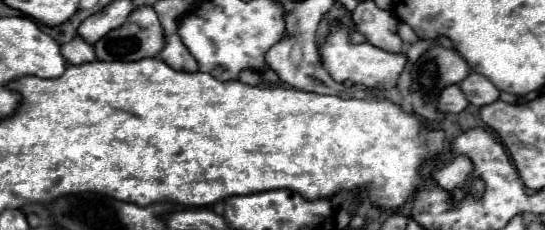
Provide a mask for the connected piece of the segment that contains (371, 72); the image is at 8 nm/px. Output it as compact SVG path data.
M331 23L331 25L333 25L333 31L325 37L325 43L317 49L317 53L321 57L321 65L337 83L351 81L355 85L363 85L365 89L393 89L397 85L397 79L403 73L407 63L405 53L387 53L369 43L351 45L349 29L337 23Z

